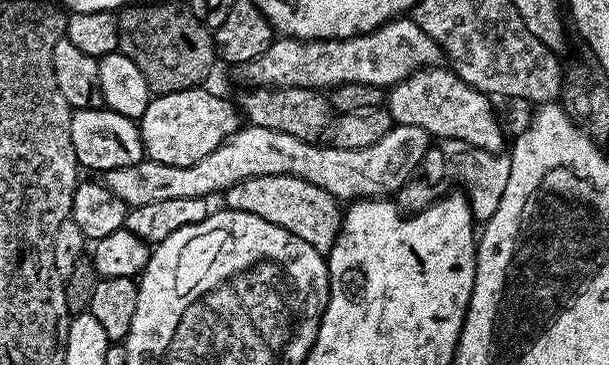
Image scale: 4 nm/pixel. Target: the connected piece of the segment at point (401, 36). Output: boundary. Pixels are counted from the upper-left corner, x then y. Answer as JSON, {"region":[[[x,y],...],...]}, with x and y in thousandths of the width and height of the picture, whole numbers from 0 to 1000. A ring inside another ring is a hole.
{"region":[[[655,44],[645,49],[642,60],[632,60],[629,71],[619,71],[611,88],[603,93],[586,93],[576,104],[534,104],[532,110],[506,110],[504,115],[498,104],[473,104],[468,99],[452,101],[448,121],[445,121],[429,153],[420,153],[420,164],[407,164],[396,173],[389,184],[391,203],[404,222],[406,238],[415,241],[419,236],[458,236],[460,241],[506,241],[507,247],[527,247],[530,252],[540,252],[548,238],[557,236],[570,225],[571,230],[611,230],[612,236],[624,236],[629,241],[639,241],[647,236],[657,219],[663,219],[680,192],[695,192],[698,181],[718,181],[727,167],[729,145],[724,129],[719,126],[716,110],[709,110],[703,99],[701,88],[696,88],[690,68],[683,66],[673,44]]]}

